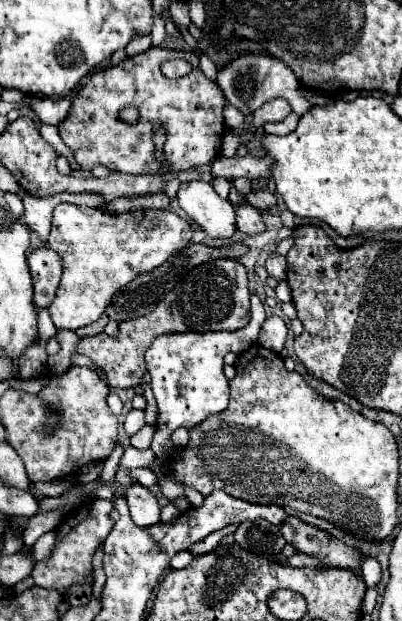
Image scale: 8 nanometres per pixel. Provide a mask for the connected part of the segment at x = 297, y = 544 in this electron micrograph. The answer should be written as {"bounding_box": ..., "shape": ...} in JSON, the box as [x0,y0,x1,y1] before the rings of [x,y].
{"bounding_box":[280,515,362,575],"shape":[[[288,515],[282,523],[280,523],[280,531],[286,539],[286,543],[294,545],[296,551],[302,551],[314,559],[318,559],[320,567],[344,567],[354,571],[356,575],[360,575],[360,561],[362,561],[362,553],[360,549],[346,545],[344,541],[332,537],[330,533],[308,525],[304,521],[300,521],[298,517]]]}

